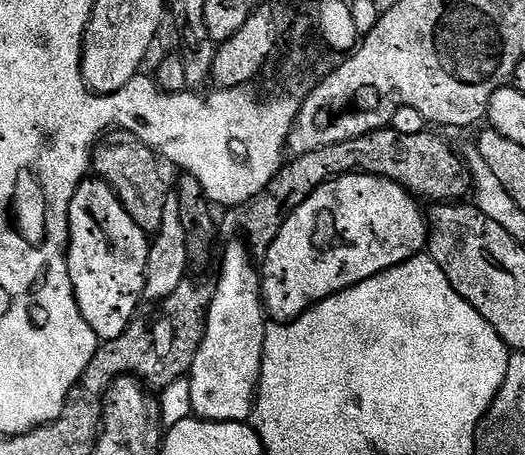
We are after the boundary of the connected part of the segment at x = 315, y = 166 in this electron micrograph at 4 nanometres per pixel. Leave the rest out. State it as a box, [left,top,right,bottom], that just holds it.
[223,125,473,253]

